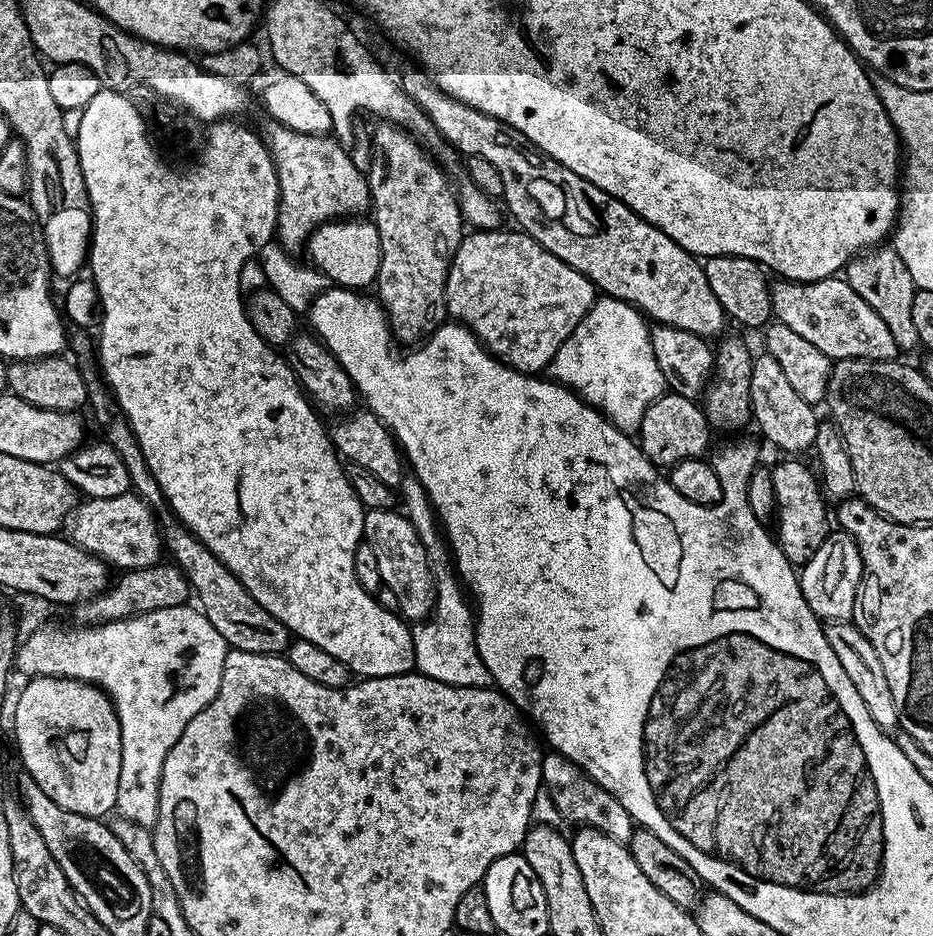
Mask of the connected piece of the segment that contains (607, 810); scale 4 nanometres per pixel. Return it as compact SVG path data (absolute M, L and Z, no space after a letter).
M545 751L540 761L542 788L549 792L554 806L568 824L570 822L572 826L597 828L602 830L602 834L621 842L627 842L632 837L634 831L632 815L622 806L622 802L618 802L618 798L614 798L614 794L598 786L594 778L587 776L578 765L570 762L570 758L566 758L560 752Z

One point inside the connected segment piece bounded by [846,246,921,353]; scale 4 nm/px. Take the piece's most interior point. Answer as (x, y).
(879, 277)

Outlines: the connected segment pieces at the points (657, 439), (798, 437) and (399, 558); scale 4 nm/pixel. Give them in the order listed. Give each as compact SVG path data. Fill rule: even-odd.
M668 390L646 410L638 433L638 443L649 462L657 466L671 466L683 460L701 459L710 448L708 432L710 425L703 407L696 400Z
M760 354L752 361L750 374L750 402L754 424L760 427L760 432L776 448L781 448L784 454L804 454L816 442L817 409L808 404L790 387L786 374L779 368L778 362L766 354Z
M383 508L365 511L363 539L374 546L374 555L378 558L378 574L382 574L382 584L394 590L400 607L399 615L408 622L424 620L432 613L436 601L436 584L432 580L426 550L403 511Z

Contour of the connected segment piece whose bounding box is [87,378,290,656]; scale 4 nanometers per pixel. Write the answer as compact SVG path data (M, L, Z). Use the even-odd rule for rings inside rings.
M95 379L87 381L87 407L92 408L92 416L96 419L97 426L104 431L103 439L120 455L122 462L126 462L126 470L130 474L132 483L131 491L141 496L150 506L150 510L155 512L156 523L160 525L163 547L167 555L168 552L172 555L169 556L171 563L180 568L188 580L191 595L194 600L196 596L195 603L210 622L210 626L214 626L218 634L222 634L229 649L237 648L246 650L250 654L266 654L267 656L287 653L290 643L288 627L278 622L278 618L274 618L274 614L270 614L266 606L258 606L250 590L242 586L239 578L223 562L217 560L216 555L172 515L167 498L162 494L154 474L150 474L146 460L142 458L142 450L138 446L138 440L134 438L130 422L124 417L124 411L118 406L115 396L112 395L112 391L108 389L103 379Z

